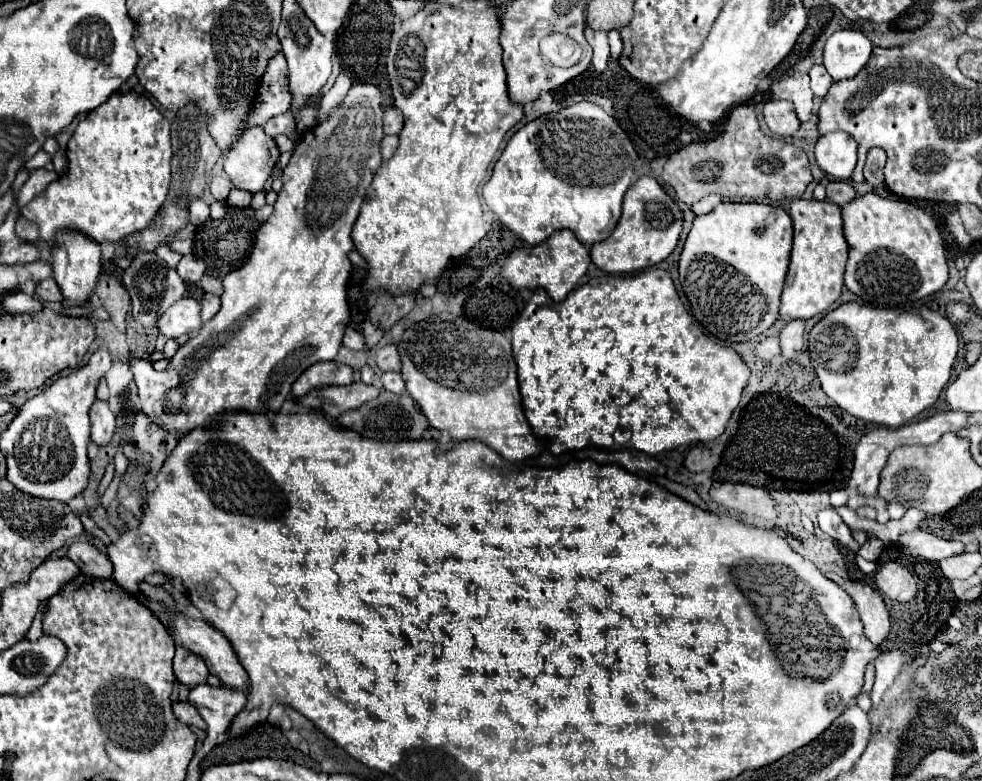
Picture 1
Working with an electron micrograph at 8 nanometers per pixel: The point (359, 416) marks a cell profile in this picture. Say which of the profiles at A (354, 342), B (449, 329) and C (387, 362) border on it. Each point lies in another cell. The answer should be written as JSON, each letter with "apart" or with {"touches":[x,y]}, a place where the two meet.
{"A":"apart","B":{"touches":[418,408]},"C":"apart"}

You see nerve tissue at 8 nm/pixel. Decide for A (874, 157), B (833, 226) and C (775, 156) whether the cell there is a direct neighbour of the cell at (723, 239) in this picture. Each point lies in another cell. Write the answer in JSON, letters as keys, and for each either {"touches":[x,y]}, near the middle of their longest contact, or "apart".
{"A":"apart","B":{"touches":[788,262]},"C":{"touches":[744,200]}}

